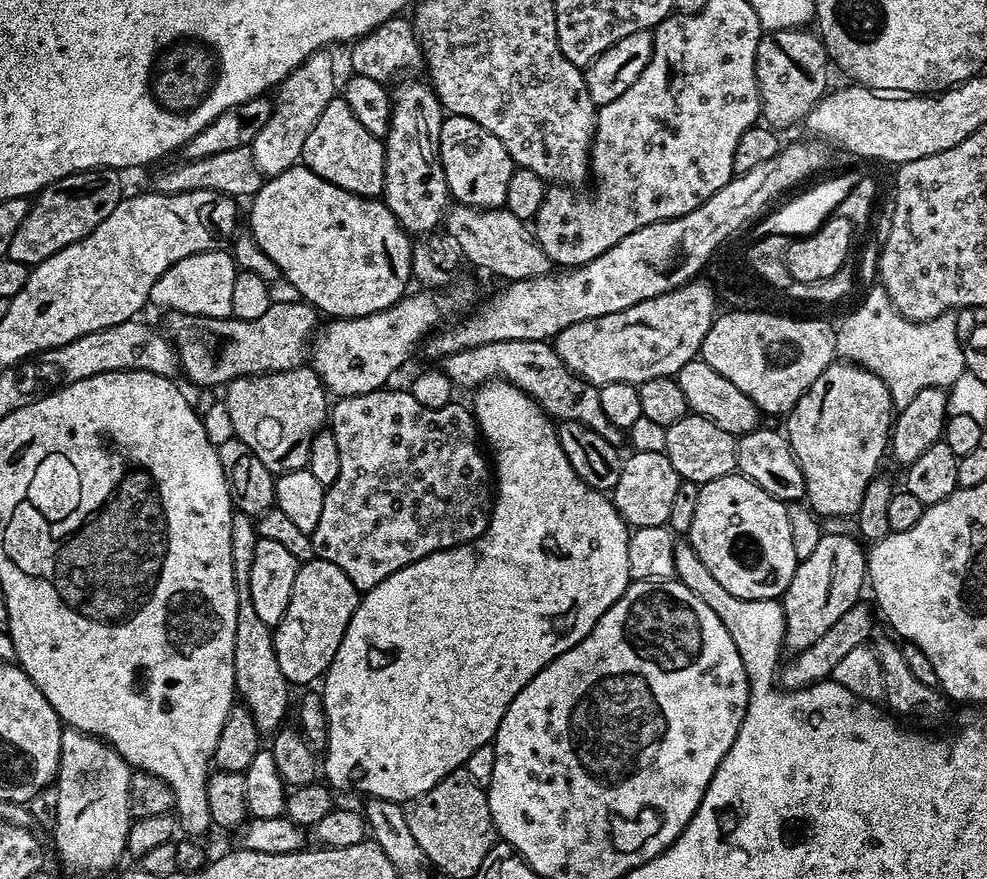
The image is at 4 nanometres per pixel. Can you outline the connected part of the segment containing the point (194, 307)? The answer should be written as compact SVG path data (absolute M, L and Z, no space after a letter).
M220 251L195 252L174 262L174 266L170 266L162 274L162 278L154 282L148 295L149 301L168 312L195 316L232 316L230 301L238 265L231 251Z

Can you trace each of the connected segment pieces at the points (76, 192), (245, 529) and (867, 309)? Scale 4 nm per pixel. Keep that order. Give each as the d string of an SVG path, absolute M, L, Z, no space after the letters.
M93 168L91 172L76 172L62 178L36 193L28 205L26 218L22 218L22 226L10 238L7 259L35 266L58 254L58 250L66 250L66 246L86 238L86 234L110 218L110 210L125 195L120 176L114 168Z
M233 511L232 525L230 526L230 558L234 566L234 594L238 594L238 626L234 626L234 682L236 683L236 694L242 701L243 707L250 710L250 714L254 718L254 726L258 728L260 733L275 734L280 731L282 725L285 723L284 715L290 712L290 704L288 708L288 691L290 691L290 685L287 678L282 674L282 670L278 667L278 654L274 654L274 642L272 641L273 629L266 622L262 622L262 618L258 618L258 613L254 610L254 602L250 598L250 565L254 562L254 546L256 545L257 539L256 525L253 517L246 515L245 512Z
M873 286L864 301L836 328L836 354L841 361L857 364L878 374L890 390L897 409L910 406L911 400L927 388L951 388L964 371L964 346L955 315L933 320L907 320L890 302L883 288Z

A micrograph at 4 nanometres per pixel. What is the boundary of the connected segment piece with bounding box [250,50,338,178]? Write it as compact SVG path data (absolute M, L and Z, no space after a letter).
M321 50L310 58L306 58L306 62L299 64L275 89L270 119L266 121L266 126L262 126L262 130L258 130L258 138L254 138L254 142L250 146L252 157L254 158L254 166L260 171L261 177L281 176L286 170L297 167L302 154L302 146L306 146L306 137L309 136L310 130L314 130L314 122L318 122L319 116L322 115L322 110L326 110L326 106L338 92L336 64L332 61L330 53L331 51Z

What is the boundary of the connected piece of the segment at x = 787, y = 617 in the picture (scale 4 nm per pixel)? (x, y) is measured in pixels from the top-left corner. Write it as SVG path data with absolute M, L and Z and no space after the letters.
M821 535L818 546L810 558L799 561L796 573L788 589L784 591L784 640L799 650L814 646L830 626L837 622L842 614L861 599L860 591L866 588L868 561L865 549L860 549L861 541L855 535Z

